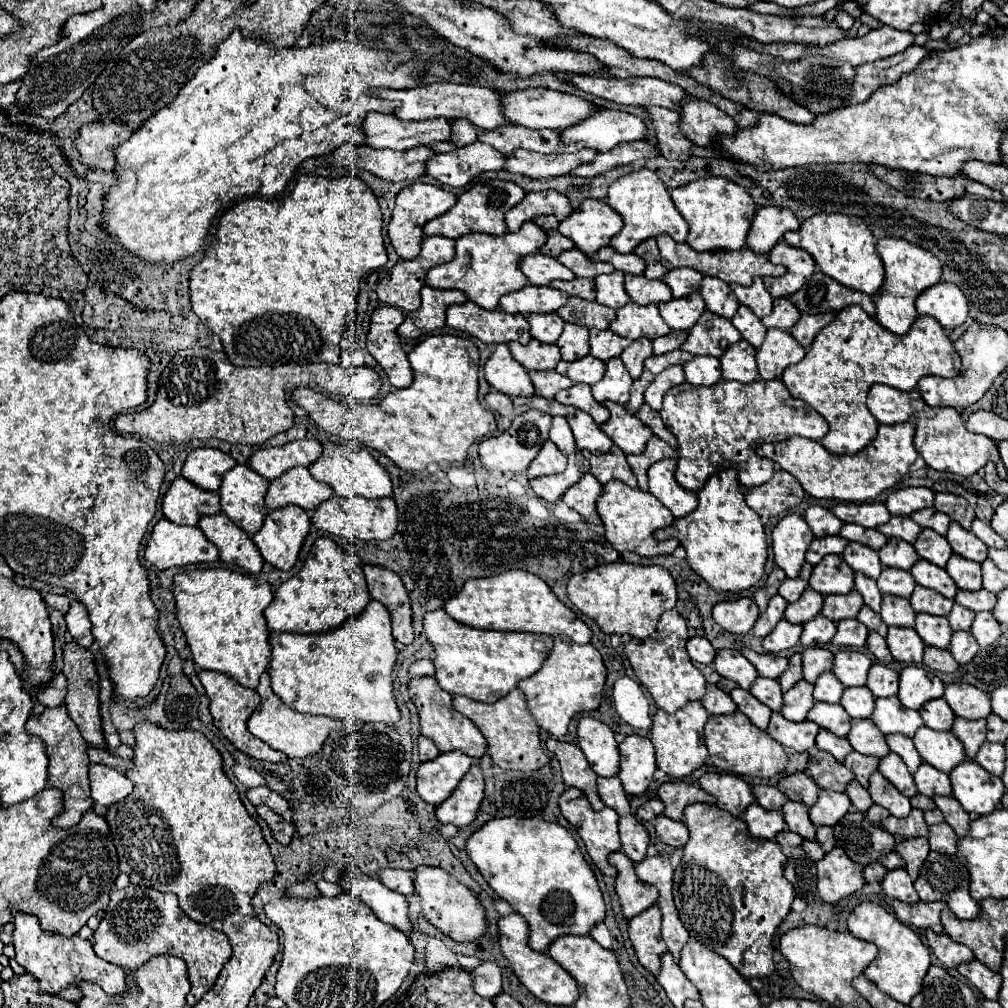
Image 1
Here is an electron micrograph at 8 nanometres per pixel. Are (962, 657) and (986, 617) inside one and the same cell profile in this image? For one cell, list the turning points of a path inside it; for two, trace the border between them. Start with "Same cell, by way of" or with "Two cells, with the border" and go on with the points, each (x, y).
Two cells, with the border (970, 631), (971, 634), (975, 637), (975, 640), (977, 640), (977, 642), (979, 643), (980, 649)

